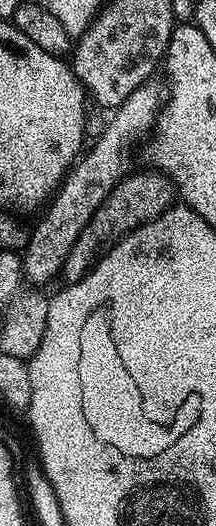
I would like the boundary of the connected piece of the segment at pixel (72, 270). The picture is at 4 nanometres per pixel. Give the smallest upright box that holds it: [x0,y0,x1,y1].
[62,170,174,285]

